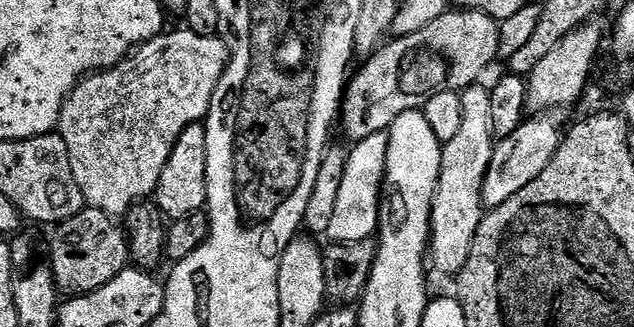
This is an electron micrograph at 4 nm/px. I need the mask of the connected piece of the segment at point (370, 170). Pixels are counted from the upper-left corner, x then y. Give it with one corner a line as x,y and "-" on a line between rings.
387,132
369,134
369,138
358,141
350,149
347,164
344,166
344,178
341,179
341,188
337,195
333,220
326,233
334,243
361,242
372,239
376,235
379,227
379,197
383,187
388,150

